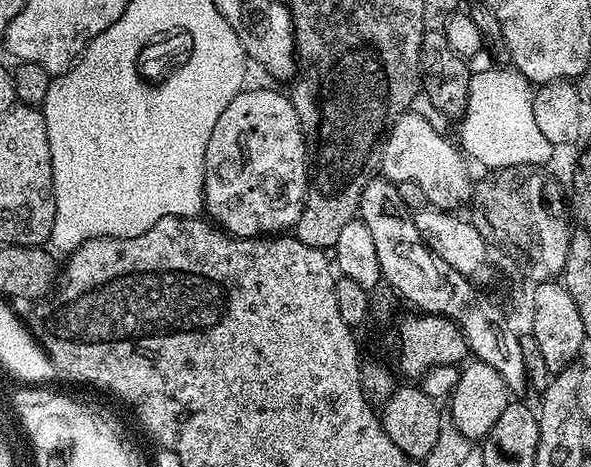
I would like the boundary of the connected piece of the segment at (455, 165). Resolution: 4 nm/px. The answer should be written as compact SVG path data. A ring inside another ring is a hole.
M411 110L403 112L390 125L382 141L379 171L383 179L393 182L418 182L431 207L456 210L459 204L473 199L474 176L468 173L470 164L464 152L455 143L452 145L444 135L441 129L430 126L422 115Z

